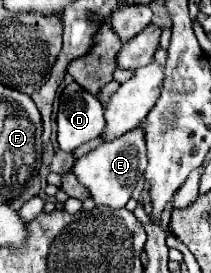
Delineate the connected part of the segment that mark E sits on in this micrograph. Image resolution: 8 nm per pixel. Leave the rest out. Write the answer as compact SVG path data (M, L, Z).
M138 126L138 128L132 128L114 140L102 142L98 148L84 154L74 164L74 174L84 186L88 186L90 196L94 198L96 206L124 208L126 202L132 198L132 190L136 188L140 176L144 174L146 164L148 164L148 158L146 158L144 130L142 130L142 126Z

